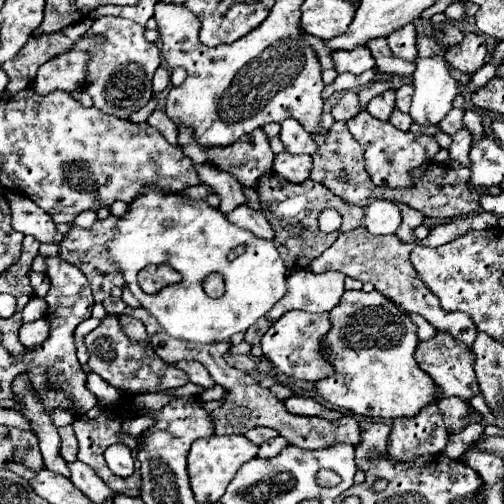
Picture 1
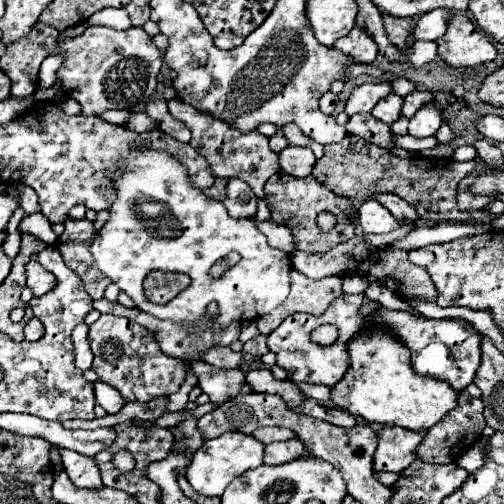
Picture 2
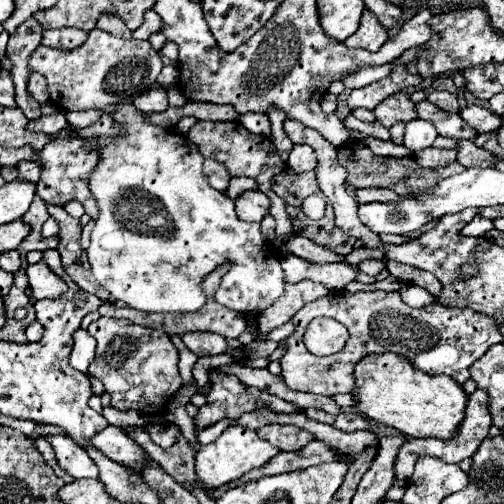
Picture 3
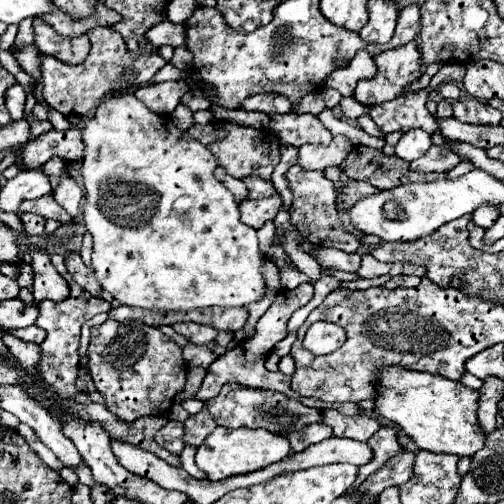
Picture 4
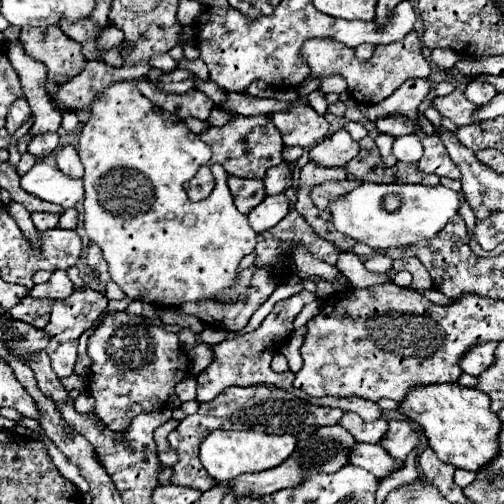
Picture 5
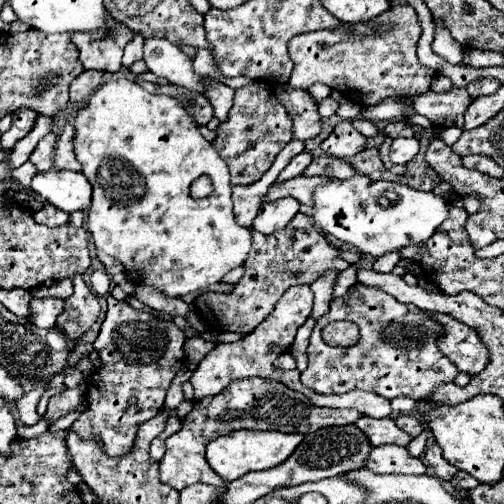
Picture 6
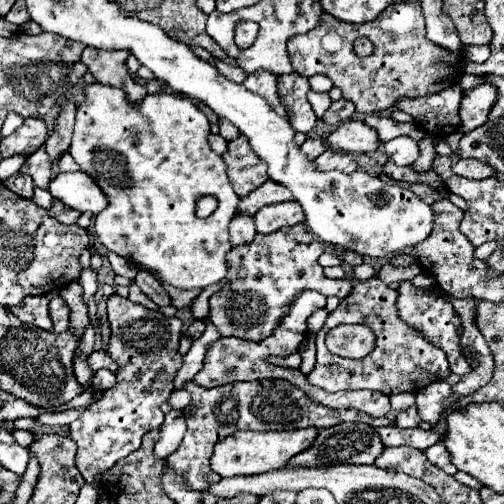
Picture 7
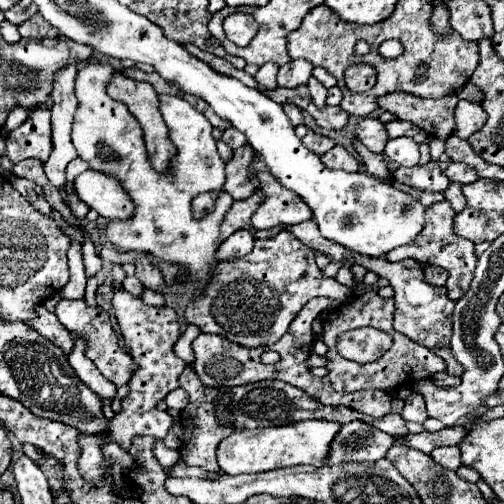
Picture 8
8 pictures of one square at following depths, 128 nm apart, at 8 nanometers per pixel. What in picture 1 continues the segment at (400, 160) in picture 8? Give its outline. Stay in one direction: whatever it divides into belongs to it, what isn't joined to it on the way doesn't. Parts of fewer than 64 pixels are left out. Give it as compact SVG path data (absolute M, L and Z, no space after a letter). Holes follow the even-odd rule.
M434 26L432 32L432 40L438 44L440 54L428 56L428 58L416 58L416 72L414 72L414 96L412 96L412 108L410 108L410 116L412 120L416 120L418 124L438 124L450 110L452 110L452 100L458 94L458 86L460 82L452 78L450 70L448 70L448 62L446 62L446 52L448 52L448 44L446 44L446 34L440 26Z

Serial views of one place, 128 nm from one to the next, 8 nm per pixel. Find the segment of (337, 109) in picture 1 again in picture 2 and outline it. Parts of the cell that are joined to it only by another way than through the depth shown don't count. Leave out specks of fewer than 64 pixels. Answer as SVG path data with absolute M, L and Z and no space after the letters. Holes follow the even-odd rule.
M378 82L378 84L362 84L358 88L352 90L348 102L346 102L346 114L354 116L360 112L370 112L374 108L374 104L390 94L390 86L388 82Z

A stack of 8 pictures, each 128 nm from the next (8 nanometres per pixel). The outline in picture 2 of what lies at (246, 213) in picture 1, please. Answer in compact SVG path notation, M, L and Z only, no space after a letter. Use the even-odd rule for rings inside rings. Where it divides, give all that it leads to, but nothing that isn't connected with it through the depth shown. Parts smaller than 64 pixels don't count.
M250 218L258 228L260 232L268 238L268 244L274 246L274 248L280 248L288 254L294 252L294 240L292 240L292 234L286 226L280 226L272 220L258 220L258 218Z

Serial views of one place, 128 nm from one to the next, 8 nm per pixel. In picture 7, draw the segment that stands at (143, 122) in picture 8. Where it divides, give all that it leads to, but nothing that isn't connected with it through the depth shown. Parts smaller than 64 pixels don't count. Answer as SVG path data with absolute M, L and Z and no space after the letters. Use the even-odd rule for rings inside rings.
M84 48L82 52L82 64L88 68L88 72L100 82L100 84L112 84L122 88L132 102L142 100L148 92L134 82L126 68L126 58L130 54L124 50L96 50L96 48Z

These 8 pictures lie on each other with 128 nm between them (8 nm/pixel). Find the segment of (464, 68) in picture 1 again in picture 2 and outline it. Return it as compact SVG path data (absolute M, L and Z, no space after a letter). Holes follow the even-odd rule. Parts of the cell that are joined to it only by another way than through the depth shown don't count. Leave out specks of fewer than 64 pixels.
M456 14L448 22L448 30L438 42L438 58L452 68L476 68L496 58L490 38L464 14Z

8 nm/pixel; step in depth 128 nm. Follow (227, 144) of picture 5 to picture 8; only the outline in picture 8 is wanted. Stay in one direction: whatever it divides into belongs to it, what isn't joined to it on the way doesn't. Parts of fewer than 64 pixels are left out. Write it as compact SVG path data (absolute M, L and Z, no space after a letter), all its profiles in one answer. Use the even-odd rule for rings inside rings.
M264 64L264 66L256 72L254 80L258 82L260 88L264 88L264 90L274 90L274 88L278 86L278 84L276 84L276 74L278 74L278 66L276 66L276 64ZM240 146L234 150L234 156L226 162L226 184L224 190L232 194L234 200L242 200L254 194L254 190L260 186L258 176L252 172L252 162L254 162L254 152L252 148Z

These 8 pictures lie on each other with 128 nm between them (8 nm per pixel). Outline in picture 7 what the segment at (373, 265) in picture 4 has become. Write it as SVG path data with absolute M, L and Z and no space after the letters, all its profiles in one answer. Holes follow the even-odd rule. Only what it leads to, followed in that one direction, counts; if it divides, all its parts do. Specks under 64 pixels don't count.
M390 260L386 264L382 264L382 268L378 270L378 278L386 284L392 284L392 282L402 282L404 280L411 280L422 272L422 268L417 261L415 261L409 267L396 267Z

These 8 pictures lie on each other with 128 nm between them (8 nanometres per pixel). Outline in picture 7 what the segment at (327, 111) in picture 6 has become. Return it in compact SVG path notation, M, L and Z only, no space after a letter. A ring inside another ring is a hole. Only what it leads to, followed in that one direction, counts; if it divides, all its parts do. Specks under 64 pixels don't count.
M310 92L310 94L308 94L308 100L310 100L310 104L312 104L312 108L314 108L314 112L316 112L318 118L322 118L324 112L328 110L328 106L332 104L332 100L330 100L330 96L328 96L326 92L324 92L324 94Z

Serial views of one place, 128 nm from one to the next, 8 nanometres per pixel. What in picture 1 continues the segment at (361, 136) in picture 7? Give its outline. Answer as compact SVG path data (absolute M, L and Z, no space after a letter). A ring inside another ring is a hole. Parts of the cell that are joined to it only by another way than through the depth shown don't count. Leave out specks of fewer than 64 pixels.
M280 152L274 156L274 166L272 170L286 178L288 182L300 184L308 178L312 168L312 158L308 154L290 154L290 152Z

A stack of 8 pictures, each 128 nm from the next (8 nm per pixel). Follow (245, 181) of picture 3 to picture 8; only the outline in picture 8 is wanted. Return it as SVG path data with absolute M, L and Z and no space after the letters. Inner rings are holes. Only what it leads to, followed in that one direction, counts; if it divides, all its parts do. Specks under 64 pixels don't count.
M308 132L302 142L304 142L304 146L306 146L310 152L314 152L314 154L318 154L318 156L322 156L324 152L328 152L328 150L334 146L334 140L326 138L326 136L320 136L320 134L316 134L316 132Z

